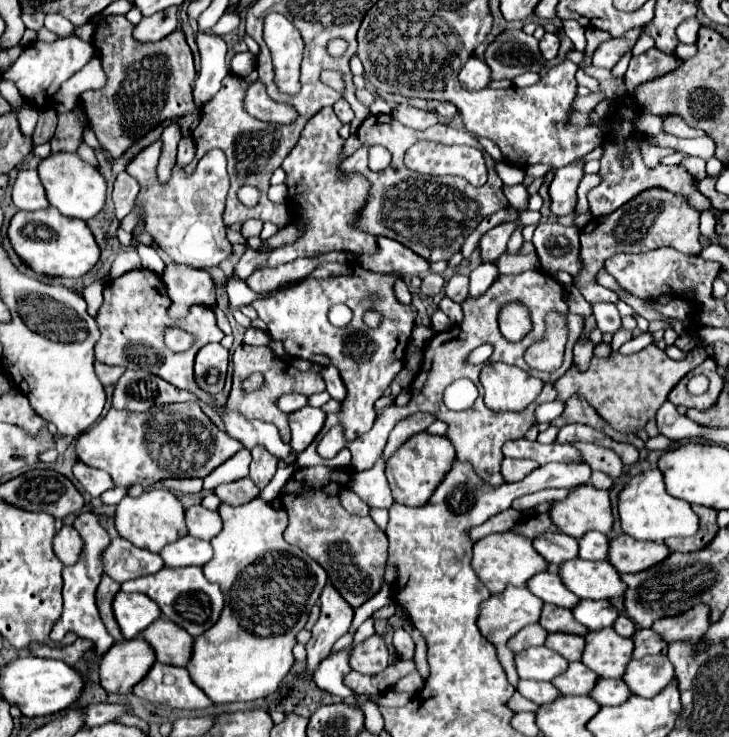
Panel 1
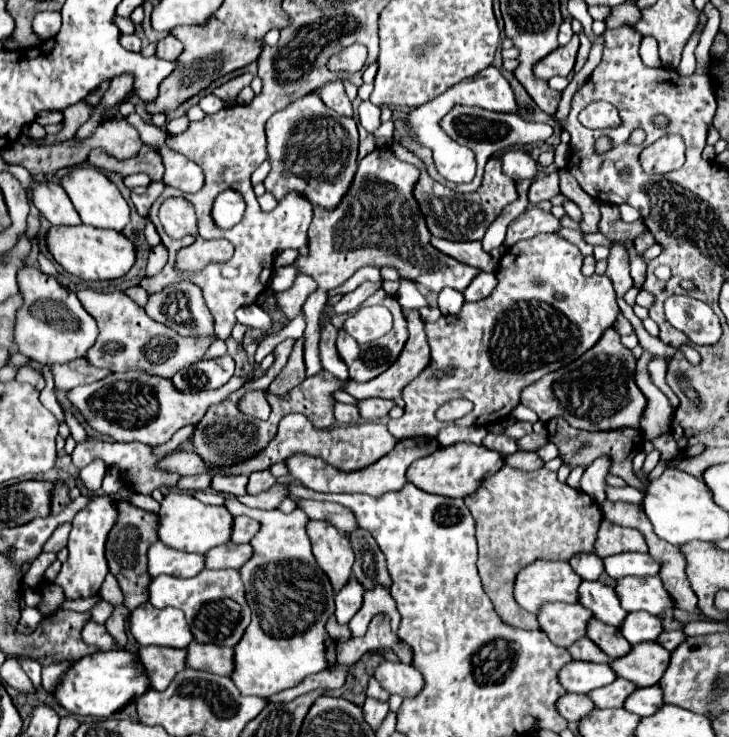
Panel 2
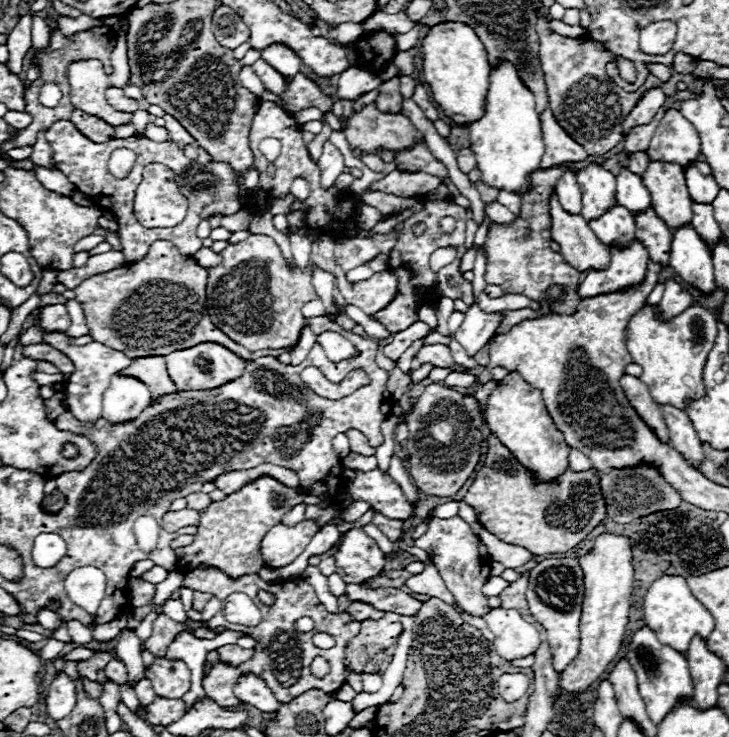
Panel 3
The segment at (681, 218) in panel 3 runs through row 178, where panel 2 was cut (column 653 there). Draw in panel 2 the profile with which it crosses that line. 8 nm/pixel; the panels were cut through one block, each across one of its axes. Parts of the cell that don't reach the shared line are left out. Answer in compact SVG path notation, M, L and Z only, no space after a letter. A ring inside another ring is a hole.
M644 642L632 646L632 650L610 662L612 670L630 682L634 682L638 688L654 686L664 676L664 670L668 668L670 652L662 648L656 642Z

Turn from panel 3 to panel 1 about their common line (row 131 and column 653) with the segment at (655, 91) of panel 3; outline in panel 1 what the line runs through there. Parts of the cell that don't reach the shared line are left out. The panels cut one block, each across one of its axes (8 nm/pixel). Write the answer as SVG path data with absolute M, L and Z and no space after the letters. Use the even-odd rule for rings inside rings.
M696 606L688 610L688 614L680 614L676 618L662 618L652 624L652 630L666 642L696 642L708 630L708 608Z

